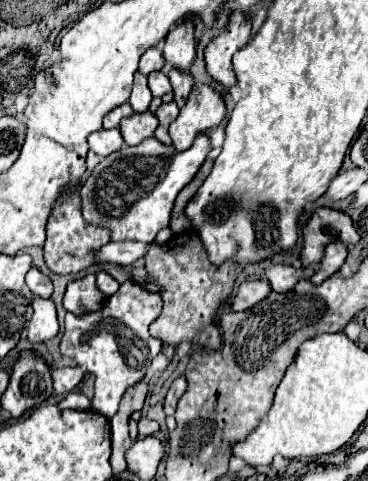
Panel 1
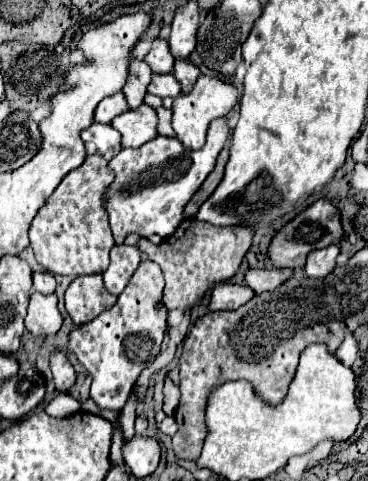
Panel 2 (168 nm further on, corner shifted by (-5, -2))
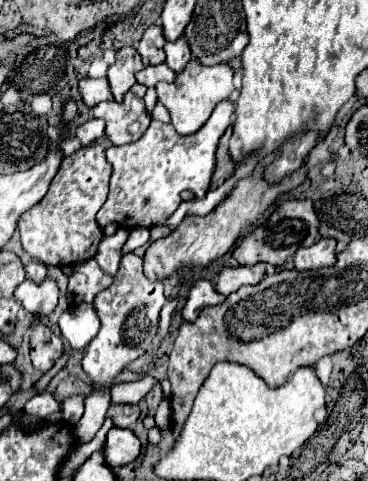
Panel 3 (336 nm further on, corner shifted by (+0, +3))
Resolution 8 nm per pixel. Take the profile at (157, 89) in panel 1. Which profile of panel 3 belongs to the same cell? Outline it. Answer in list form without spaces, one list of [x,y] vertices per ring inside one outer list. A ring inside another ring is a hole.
[[[162,63],[162,65],[148,65],[148,67],[144,67],[142,71],[136,73],[136,79],[138,79],[138,83],[142,83],[146,87],[154,87],[160,81],[172,83],[176,79],[176,73],[172,69],[168,69],[166,63]]]

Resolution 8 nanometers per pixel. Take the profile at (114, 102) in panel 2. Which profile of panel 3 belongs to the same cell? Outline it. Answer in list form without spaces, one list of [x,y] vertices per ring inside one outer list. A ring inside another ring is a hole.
[[[106,77],[102,79],[82,79],[80,81],[80,93],[82,93],[82,101],[86,103],[86,107],[96,107],[102,101],[114,101],[110,83]]]

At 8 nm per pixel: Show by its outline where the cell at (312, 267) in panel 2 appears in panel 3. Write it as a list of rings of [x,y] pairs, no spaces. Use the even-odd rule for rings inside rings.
[[[320,239],[312,247],[300,247],[294,255],[294,267],[298,271],[320,269],[336,263],[336,239]]]

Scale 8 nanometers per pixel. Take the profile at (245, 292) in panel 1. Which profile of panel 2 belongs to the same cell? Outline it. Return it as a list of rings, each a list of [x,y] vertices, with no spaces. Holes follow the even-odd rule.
[[[217,284],[211,290],[209,296],[209,312],[217,310],[237,310],[245,302],[249,302],[255,294],[245,286],[235,286],[235,284]]]

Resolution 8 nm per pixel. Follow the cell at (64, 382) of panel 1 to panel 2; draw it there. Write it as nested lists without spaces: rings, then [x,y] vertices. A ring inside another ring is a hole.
[[[55,348],[51,352],[51,358],[49,358],[49,366],[51,366],[51,372],[53,372],[53,380],[55,380],[55,386],[59,392],[67,392],[73,384],[75,384],[75,368],[69,360],[69,356]]]

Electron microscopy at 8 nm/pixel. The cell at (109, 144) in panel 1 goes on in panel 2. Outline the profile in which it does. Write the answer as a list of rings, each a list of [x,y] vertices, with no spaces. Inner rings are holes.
[[[93,122],[89,128],[83,130],[83,142],[95,142],[97,152],[105,154],[111,148],[121,146],[121,136],[117,130],[113,130],[109,124],[97,124]]]

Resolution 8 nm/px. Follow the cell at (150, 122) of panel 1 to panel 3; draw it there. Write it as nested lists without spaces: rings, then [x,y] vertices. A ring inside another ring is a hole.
[[[132,91],[124,97],[122,103],[100,103],[94,109],[94,117],[106,121],[106,137],[114,145],[126,145],[142,137],[150,125],[150,115],[142,99],[138,99]]]

